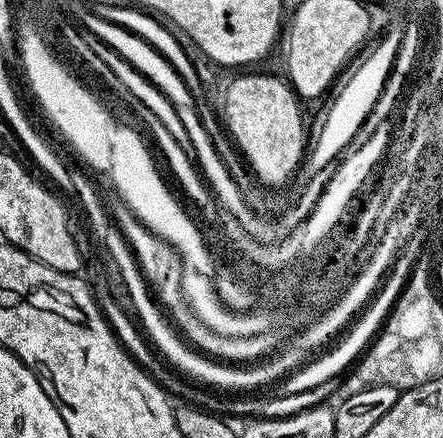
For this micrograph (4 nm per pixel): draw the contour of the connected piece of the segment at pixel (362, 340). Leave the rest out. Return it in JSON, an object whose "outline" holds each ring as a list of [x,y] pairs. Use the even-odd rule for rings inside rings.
{"outline":[[[409,237],[402,245],[402,250],[394,268],[390,269],[386,280],[382,283],[380,290],[368,305],[368,308],[354,321],[354,324],[349,328],[353,336],[349,338],[349,342],[335,354],[329,356],[325,360],[321,360],[319,364],[315,364],[313,368],[303,367],[293,374],[287,376],[283,381],[278,383],[279,396],[292,396],[297,393],[305,393],[314,391],[324,387],[323,384],[331,378],[336,379],[347,367],[350,367],[358,356],[368,347],[368,344],[378,335],[382,329],[383,324],[386,323],[394,304],[399,299],[403,289],[406,287],[407,281],[410,279],[412,268],[414,268],[415,261],[422,255],[423,245],[419,237]],[[357,321],[357,322],[356,322]],[[356,322],[356,323],[355,323]]]}

